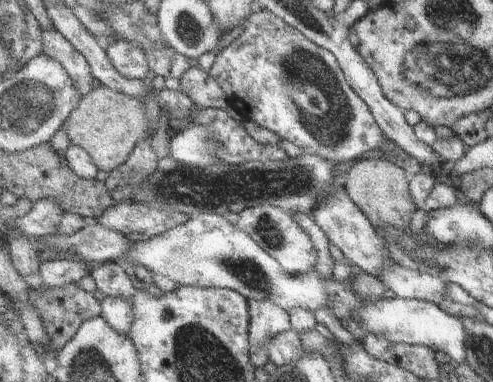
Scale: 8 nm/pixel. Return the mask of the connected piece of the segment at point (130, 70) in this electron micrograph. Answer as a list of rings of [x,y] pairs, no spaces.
[[[122,39],[105,47],[112,66],[123,77],[143,79],[151,74],[144,50],[132,41]]]

